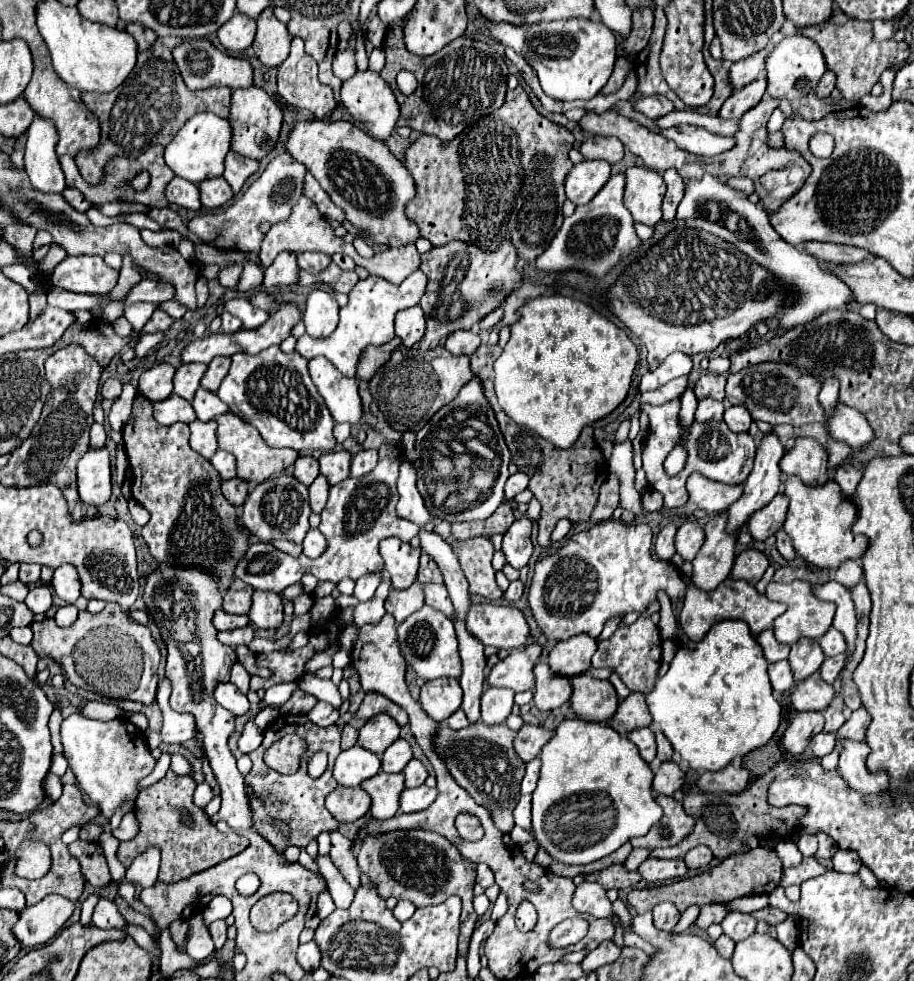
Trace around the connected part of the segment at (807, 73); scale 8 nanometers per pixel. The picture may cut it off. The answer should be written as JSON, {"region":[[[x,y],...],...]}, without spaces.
{"region":[[[804,35],[784,37],[780,43],[774,45],[774,49],[766,59],[766,79],[768,79],[766,93],[774,99],[786,99],[786,101],[802,99],[804,95],[812,93],[818,87],[824,73],[826,73],[826,59],[814,41],[810,41]]]}

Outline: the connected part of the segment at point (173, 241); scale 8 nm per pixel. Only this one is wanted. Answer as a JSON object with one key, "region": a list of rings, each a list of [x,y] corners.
{"region":[[[142,229],[140,231],[142,239],[146,245],[150,247],[162,247],[162,245],[172,245],[172,247],[178,247],[182,239],[186,239],[180,231],[174,231],[174,229],[160,229],[160,231],[150,231],[150,229]]]}

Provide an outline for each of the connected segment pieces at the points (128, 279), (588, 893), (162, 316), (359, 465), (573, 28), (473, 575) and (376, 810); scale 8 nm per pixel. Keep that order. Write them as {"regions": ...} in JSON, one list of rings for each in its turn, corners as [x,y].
{"regions":[[[[124,257],[122,269],[120,269],[120,279],[118,279],[118,283],[116,283],[116,289],[112,289],[112,291],[110,291],[110,297],[124,297],[126,287],[136,285],[140,279],[142,279],[142,275],[140,275],[138,267],[134,267],[134,265],[132,265],[130,257]]],[[[582,883],[580,887],[576,887],[574,891],[574,899],[572,905],[586,915],[592,917],[610,917],[612,911],[612,903],[606,897],[606,889],[598,883]]],[[[156,309],[156,311],[152,313],[150,319],[148,319],[148,323],[146,323],[142,328],[142,334],[166,331],[166,329],[170,329],[170,327],[172,327],[172,323],[174,323],[174,319],[172,319],[166,311]]],[[[376,449],[358,451],[358,453],[352,457],[350,477],[362,477],[362,475],[370,473],[376,463],[378,463],[378,451],[376,451]]],[[[478,19],[476,25],[486,25],[502,45],[512,47],[518,55],[522,55],[538,73],[544,93],[556,101],[592,99],[600,93],[612,75],[616,61],[616,37],[600,21],[542,21],[538,25],[518,29],[514,25],[494,21],[482,23]]],[[[450,523],[436,525],[436,531],[450,543],[454,553],[460,559],[462,571],[468,577],[470,583],[470,593],[484,595],[490,599],[500,599],[504,593],[498,589],[494,581],[494,567],[492,567],[492,555],[494,547],[490,539],[486,537],[472,537],[472,539],[454,539],[450,533]]],[[[380,771],[372,779],[360,785],[372,797],[372,817],[392,819],[400,809],[400,793],[404,791],[404,773],[384,773]]]]}

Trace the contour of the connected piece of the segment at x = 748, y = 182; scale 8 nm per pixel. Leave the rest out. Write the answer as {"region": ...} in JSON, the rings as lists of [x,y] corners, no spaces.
{"region":[[[733,177],[726,181],[727,185],[735,189],[742,189],[743,193],[754,192],[753,181],[748,177]]]}

